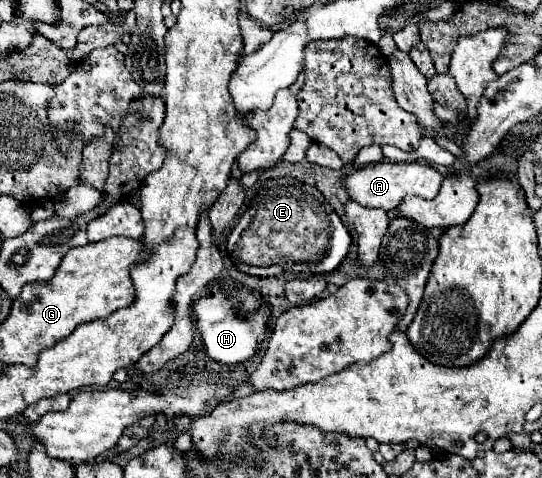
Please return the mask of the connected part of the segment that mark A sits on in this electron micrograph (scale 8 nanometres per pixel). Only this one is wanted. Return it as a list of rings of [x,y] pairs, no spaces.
[[[374,163],[366,165],[362,169],[356,169],[354,173],[342,177],[342,185],[348,191],[348,197],[364,207],[378,207],[384,211],[394,211],[398,203],[406,195],[418,195],[422,199],[434,199],[438,195],[438,189],[442,185],[442,173],[436,171],[430,165],[420,163]]]

